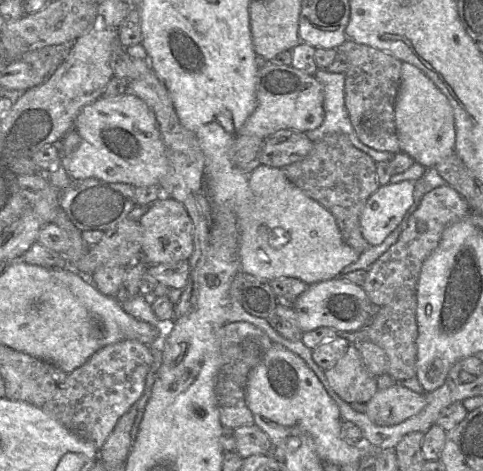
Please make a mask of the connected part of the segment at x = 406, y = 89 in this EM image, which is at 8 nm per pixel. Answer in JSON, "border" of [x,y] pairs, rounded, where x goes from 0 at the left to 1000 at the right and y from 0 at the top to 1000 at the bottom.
{"border":[[[832,132],[830,174],[818,217],[818,268],[832,323],[880,357],[894,357],[942,323],[938,231],[925,206],[867,144]]]}

